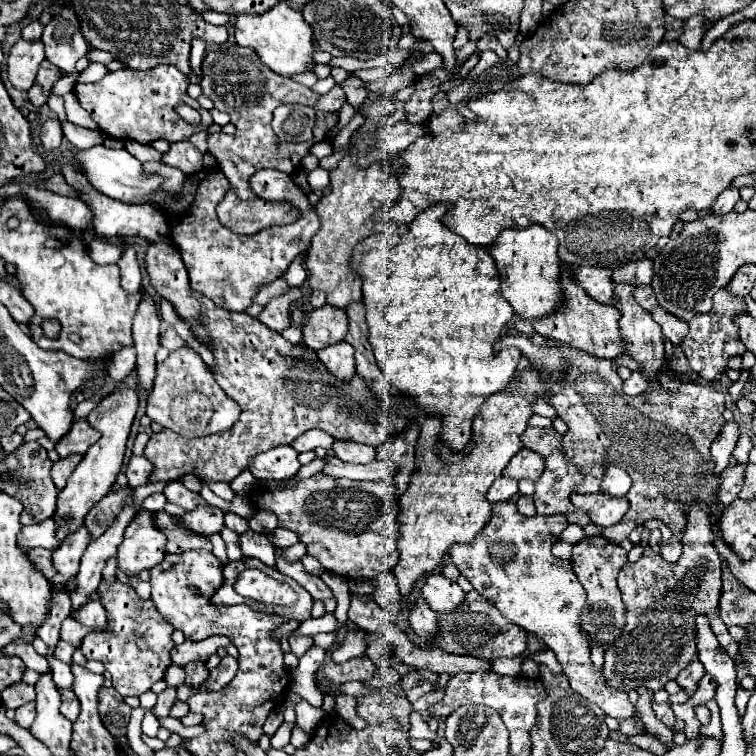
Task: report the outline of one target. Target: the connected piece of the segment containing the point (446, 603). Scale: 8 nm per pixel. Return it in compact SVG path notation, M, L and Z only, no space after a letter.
M432 573L422 585L422 597L434 611L452 611L464 601L466 595L456 581L450 581L440 573Z

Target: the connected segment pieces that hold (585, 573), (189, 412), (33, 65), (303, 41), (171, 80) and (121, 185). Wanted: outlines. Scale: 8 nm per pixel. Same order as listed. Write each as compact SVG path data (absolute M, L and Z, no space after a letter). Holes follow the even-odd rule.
M586 537L572 549L572 569L588 595L582 623L584 631L590 633L590 639L610 643L612 639L616 639L616 635L620 635L620 627L624 625L624 603L616 587L616 575L624 567L624 563L626 551L604 537Z
M184 345L176 351L170 351L168 359L156 365L156 379L148 395L146 415L162 427L168 427L190 439L230 429L240 415L240 407L226 397L204 359L190 345Z
M18 39L8 57L8 77L12 85L20 91L28 91L36 79L38 65L44 61L44 43L42 39L26 41Z
M280 3L272 7L272 11L266 11L264 15L240 15L240 19L236 19L234 31L238 45L254 49L256 55L260 55L260 61L282 77L312 71L316 65L312 59L314 53L312 27L288 3Z
M158 65L148 71L112 71L104 79L96 83L78 83L74 87L74 95L80 105L90 113L90 117L98 123L100 131L106 137L114 139L134 139L138 143L152 143L156 139L188 141L196 131L208 131L212 125L212 115L200 107L198 101L190 99L186 87L190 85L188 75L180 73L174 65ZM178 103L188 103L201 113L200 127L186 125L178 113L174 111Z
M96 145L92 149L78 151L72 157L74 157L76 165L82 167L82 171L88 177L88 181L98 191L102 191L104 195L108 195L112 199L120 199L120 201L132 203L138 197L146 197L146 195L154 195L156 191L162 191L160 187L164 183L164 177L160 177L160 175L146 175L142 161L138 161L124 147L122 149L110 149L110 147L104 147L104 145Z

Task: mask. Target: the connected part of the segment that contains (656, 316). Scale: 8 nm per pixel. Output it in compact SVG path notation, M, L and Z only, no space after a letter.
M656 307L652 311L652 319L662 327L662 333L666 339L670 339L674 345L678 345L686 333L688 333L688 325L682 323L676 315L670 315L668 311L664 311L662 307Z

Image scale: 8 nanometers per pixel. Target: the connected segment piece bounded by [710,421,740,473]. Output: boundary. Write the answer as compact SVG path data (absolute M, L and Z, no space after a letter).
M726 421L722 431L718 433L716 441L710 447L712 459L716 461L716 469L714 469L716 473L722 473L728 467L728 459L730 459L730 453L734 451L734 445L736 445L738 437L740 437L738 423L736 421Z

